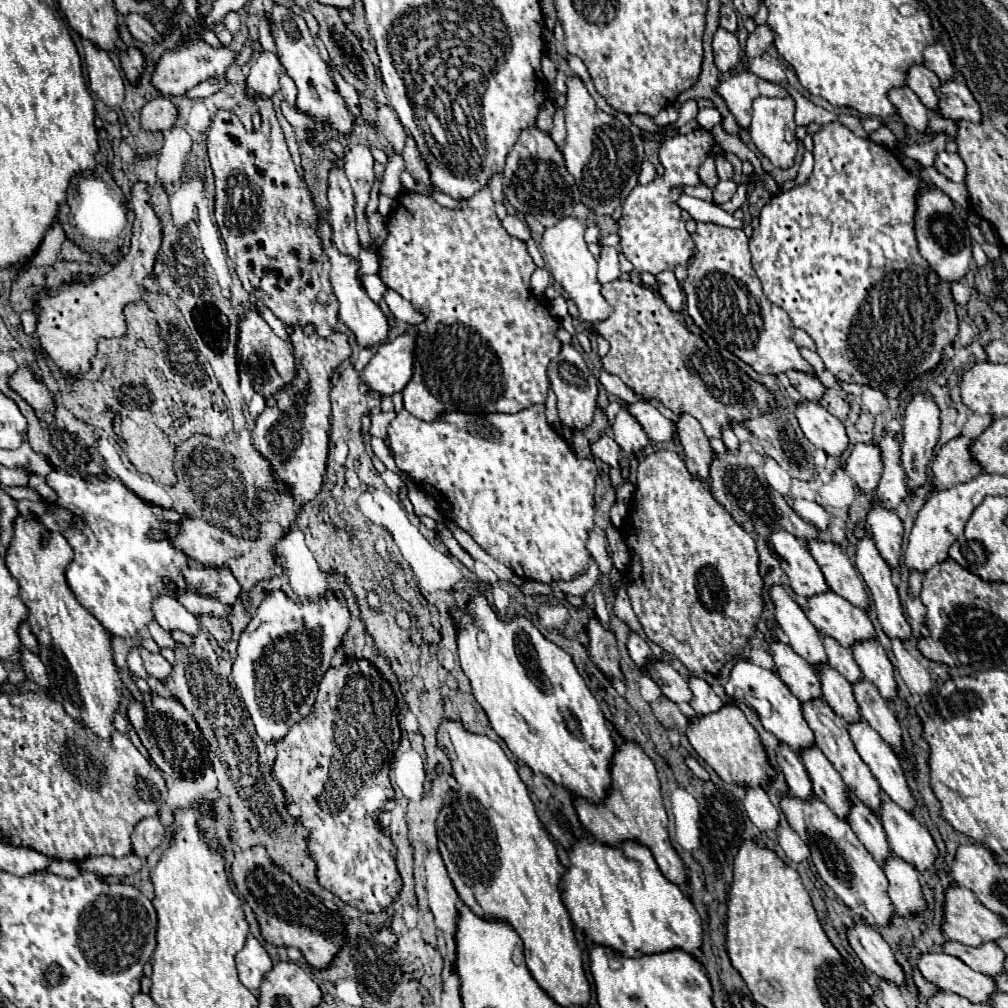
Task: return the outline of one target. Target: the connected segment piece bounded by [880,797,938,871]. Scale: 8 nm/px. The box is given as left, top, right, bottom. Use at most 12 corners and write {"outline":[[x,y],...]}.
{"outline":[[884,797],[880,821],[896,857],[918,871],[938,857],[928,829]]}

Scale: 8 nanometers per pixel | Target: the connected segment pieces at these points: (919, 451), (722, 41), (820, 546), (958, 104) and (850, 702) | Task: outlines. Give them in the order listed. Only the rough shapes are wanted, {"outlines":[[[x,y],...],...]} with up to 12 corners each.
{"outlines":[[[916,395],[904,413],[906,487],[926,485],[940,409]],[[718,29],[712,39],[716,67],[726,73],[742,63],[734,33]],[[810,541],[828,587],[866,611],[866,585],[842,547]],[[942,83],[940,115],[980,123],[980,105],[966,83]],[[820,665],[824,701],[846,723],[860,721],[852,685]]]}

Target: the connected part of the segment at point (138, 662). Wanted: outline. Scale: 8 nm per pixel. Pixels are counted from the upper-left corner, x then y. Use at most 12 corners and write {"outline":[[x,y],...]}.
{"outline":[[136,647],[128,655],[128,667],[134,677],[148,677]]}

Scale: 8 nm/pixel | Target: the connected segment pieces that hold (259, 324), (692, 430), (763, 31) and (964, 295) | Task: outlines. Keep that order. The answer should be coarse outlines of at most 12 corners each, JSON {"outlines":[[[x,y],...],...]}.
{"outlines":[[[260,313],[240,321],[240,369],[266,405],[296,379],[292,347]],[[682,413],[678,425],[688,471],[710,479],[714,451],[700,423]],[[764,23],[748,35],[746,53],[764,55],[774,41],[774,31]],[[964,281],[950,285],[954,301],[966,305],[970,299],[970,287]]]}

